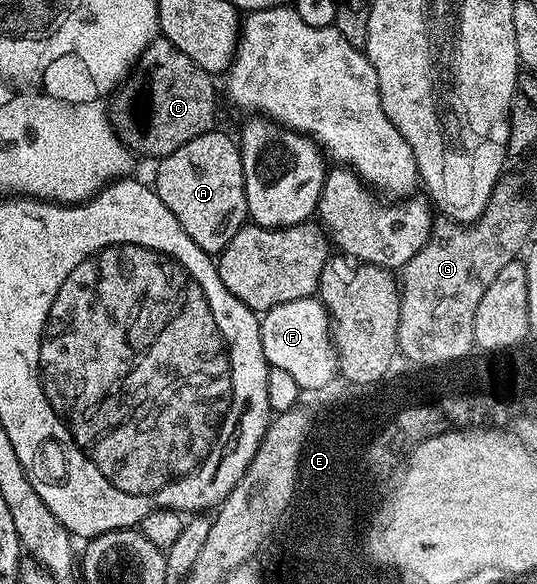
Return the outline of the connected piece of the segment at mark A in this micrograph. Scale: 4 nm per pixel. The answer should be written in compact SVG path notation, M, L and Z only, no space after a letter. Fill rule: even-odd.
M211 129L200 137L192 137L192 141L180 145L176 153L168 153L157 160L158 172L152 180L160 201L168 205L168 213L176 217L184 233L211 257L224 250L248 219L239 144L218 130Z

